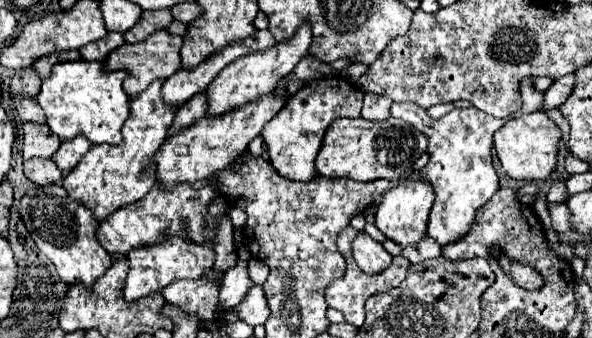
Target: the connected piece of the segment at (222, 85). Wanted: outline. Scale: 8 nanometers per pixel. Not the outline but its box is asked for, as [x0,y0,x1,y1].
[207,24,313,116]

